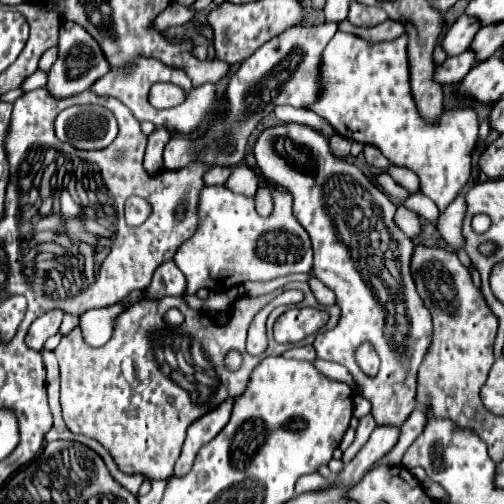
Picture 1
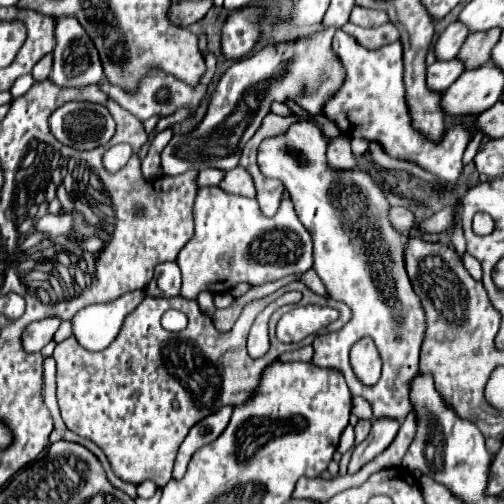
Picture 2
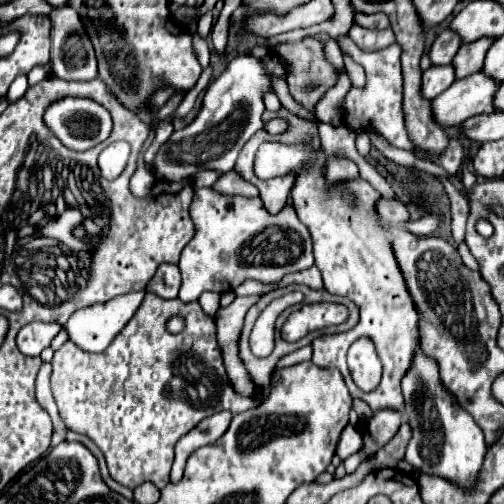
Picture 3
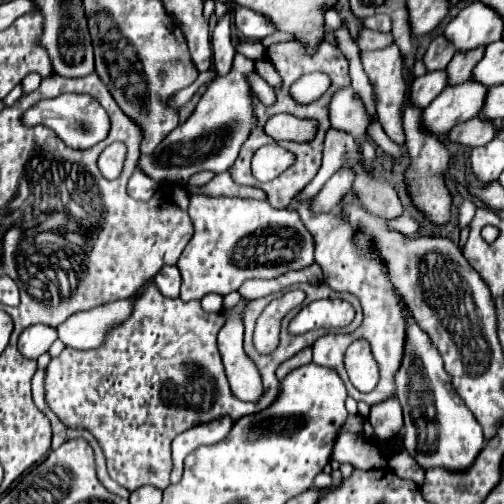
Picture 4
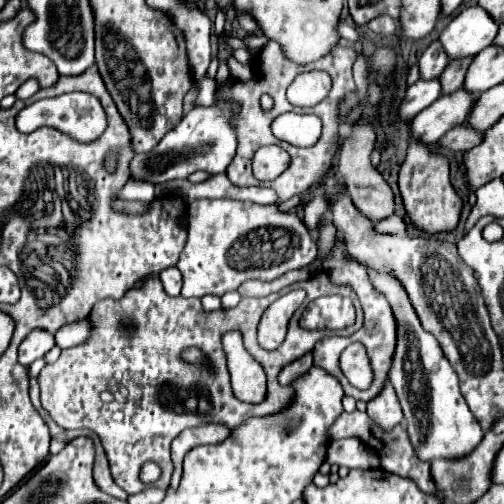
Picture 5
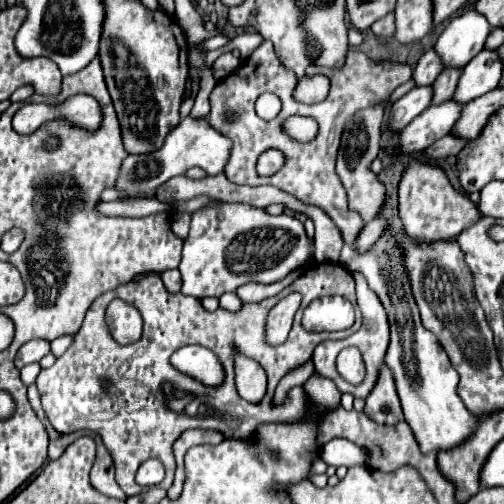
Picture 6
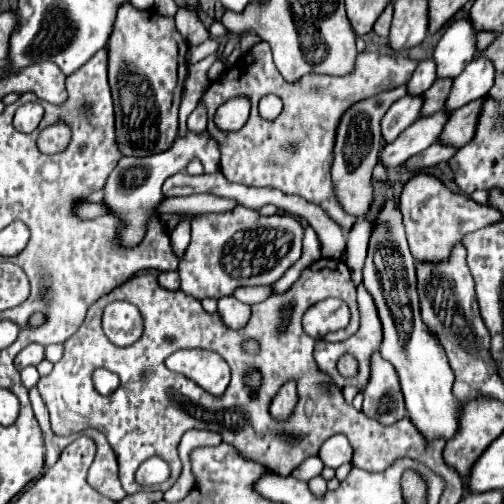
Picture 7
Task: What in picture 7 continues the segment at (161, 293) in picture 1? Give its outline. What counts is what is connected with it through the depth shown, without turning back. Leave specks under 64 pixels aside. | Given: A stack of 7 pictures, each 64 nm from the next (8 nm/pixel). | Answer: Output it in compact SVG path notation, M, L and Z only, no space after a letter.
M160 272L160 274L158 274L158 282L160 282L166 290L178 290L178 288L180 288L178 272Z

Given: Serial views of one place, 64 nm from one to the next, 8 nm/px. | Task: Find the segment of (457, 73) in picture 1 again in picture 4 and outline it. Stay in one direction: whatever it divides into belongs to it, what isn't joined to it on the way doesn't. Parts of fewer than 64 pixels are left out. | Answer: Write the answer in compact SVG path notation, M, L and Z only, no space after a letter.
M446 70L426 72L424 76L420 76L420 78L414 80L412 90L410 90L410 98L420 108L426 108L446 86L448 86L448 74L446 74Z

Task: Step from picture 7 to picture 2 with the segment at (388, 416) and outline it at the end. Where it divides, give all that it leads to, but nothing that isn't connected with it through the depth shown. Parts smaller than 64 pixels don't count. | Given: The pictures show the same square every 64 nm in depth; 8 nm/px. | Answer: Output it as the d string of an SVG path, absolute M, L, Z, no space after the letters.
M384 418L374 420L368 438L362 444L358 444L358 448L352 454L352 460L348 464L348 474L354 474L364 464L374 460L380 452L384 452L396 438L398 428L400 428L398 420L384 420Z

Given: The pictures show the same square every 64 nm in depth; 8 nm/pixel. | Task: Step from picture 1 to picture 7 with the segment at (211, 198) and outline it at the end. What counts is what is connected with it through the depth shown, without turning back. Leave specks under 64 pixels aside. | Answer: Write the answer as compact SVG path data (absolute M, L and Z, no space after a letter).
M236 206L222 214L198 214L192 218L192 240L178 266L180 290L196 300L218 300L240 286L274 284L300 260L302 238L304 228L290 214L262 216L246 206Z

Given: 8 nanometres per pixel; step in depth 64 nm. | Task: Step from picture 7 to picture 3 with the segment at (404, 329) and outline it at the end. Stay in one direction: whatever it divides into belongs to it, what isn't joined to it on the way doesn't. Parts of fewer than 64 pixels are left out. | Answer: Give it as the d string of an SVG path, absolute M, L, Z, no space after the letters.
M420 350L414 356L412 368L402 378L402 392L406 398L408 424L412 426L412 440L404 460L418 472L444 476L444 480L452 480L452 484L460 484L460 488L476 488L476 476L480 474L486 452L484 434L472 416L468 416L440 384L436 362L426 358Z

